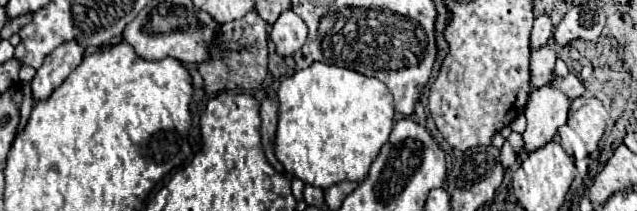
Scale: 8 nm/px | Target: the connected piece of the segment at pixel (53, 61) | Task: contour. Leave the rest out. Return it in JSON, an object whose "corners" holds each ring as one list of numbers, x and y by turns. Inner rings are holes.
{"corners":[[65,42,65,46,59,46,45,58,43,66,37,70,33,76,31,84,31,94,33,100,47,100,49,94,77,68,77,62,81,62,83,56,83,46,77,46,77,42]]}

